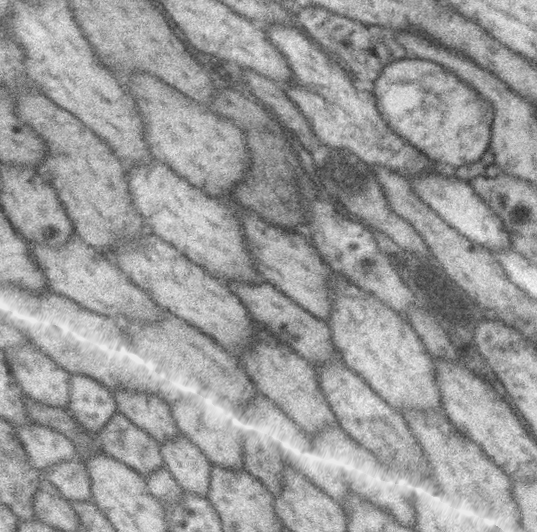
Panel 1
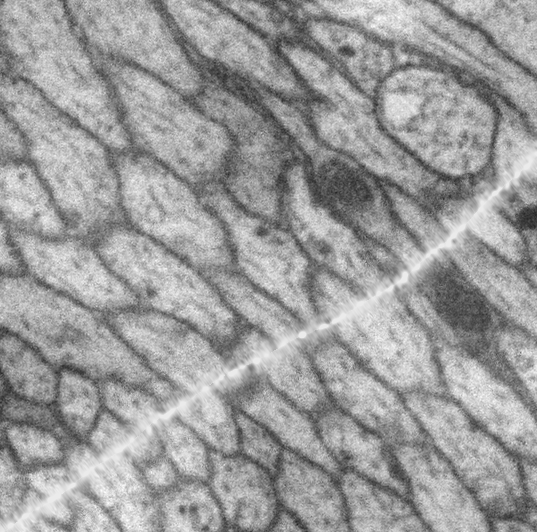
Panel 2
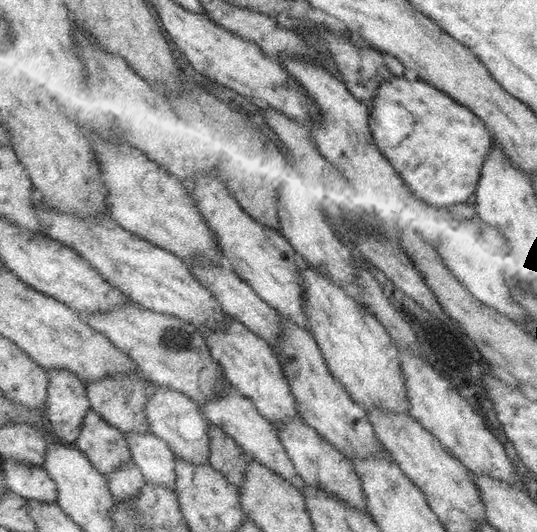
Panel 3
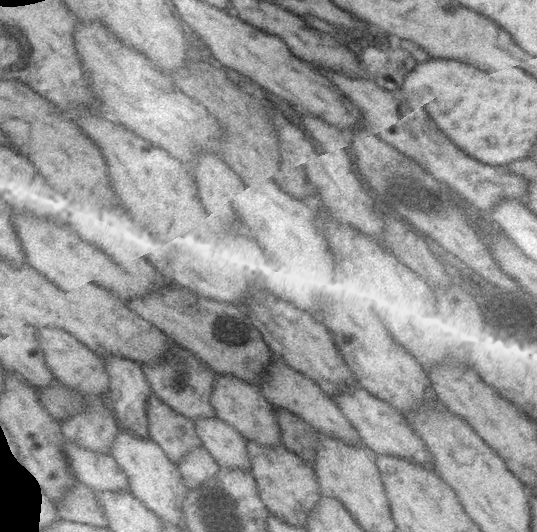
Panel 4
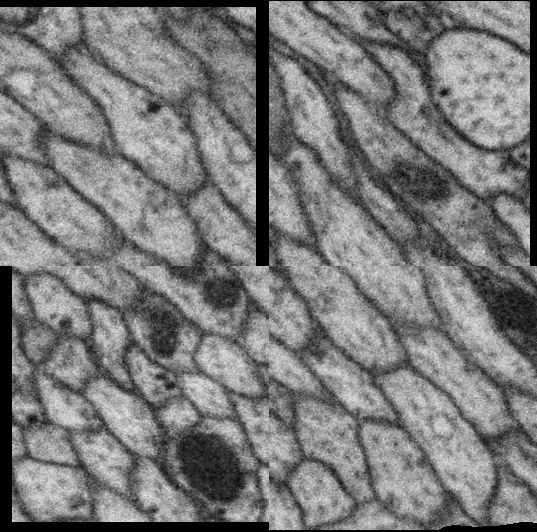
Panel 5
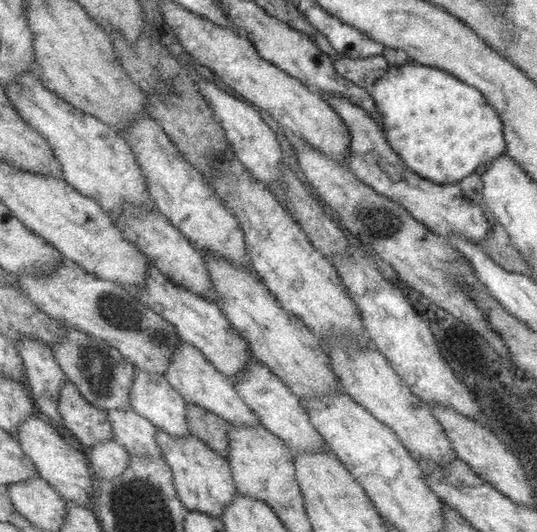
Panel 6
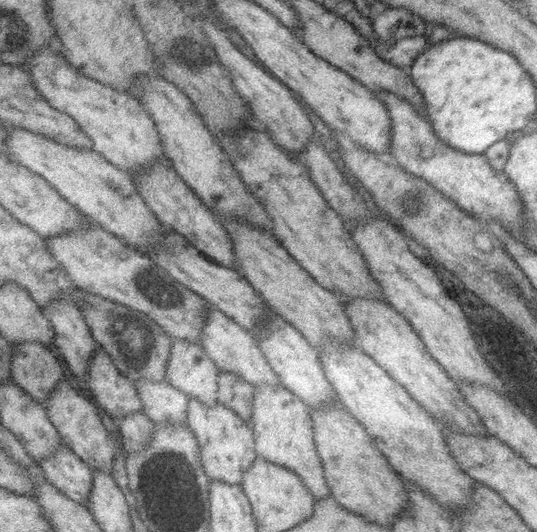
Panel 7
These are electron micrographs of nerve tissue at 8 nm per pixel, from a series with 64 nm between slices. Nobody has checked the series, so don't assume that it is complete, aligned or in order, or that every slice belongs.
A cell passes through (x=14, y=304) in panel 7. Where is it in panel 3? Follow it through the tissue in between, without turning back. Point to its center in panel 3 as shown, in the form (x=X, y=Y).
(x=22, y=379)

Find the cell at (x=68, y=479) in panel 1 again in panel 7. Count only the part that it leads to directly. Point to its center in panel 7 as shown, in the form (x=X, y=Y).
(x=31, y=422)

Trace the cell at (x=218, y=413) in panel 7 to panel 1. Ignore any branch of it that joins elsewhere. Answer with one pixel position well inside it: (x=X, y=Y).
(x=248, y=509)

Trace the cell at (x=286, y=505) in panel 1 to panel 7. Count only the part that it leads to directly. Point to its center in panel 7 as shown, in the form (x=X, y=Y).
(x=284, y=431)

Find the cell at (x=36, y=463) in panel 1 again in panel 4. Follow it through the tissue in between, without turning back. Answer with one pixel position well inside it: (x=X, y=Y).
(x=95, y=428)

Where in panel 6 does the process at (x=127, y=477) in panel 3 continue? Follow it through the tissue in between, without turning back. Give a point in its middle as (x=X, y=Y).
(x=110, y=460)

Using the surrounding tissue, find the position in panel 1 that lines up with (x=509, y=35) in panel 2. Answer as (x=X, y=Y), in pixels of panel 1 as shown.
(x=510, y=26)

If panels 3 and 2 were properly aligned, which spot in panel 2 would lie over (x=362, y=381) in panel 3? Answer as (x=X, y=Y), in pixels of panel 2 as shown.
(x=381, y=350)

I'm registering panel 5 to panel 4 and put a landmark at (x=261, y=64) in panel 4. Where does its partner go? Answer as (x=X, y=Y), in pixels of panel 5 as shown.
(x=277, y=16)

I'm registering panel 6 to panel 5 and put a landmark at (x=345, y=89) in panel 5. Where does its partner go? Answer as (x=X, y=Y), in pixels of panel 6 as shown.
(x=294, y=134)

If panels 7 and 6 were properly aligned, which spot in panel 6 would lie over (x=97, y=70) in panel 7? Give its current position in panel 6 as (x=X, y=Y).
(x=67, y=86)

